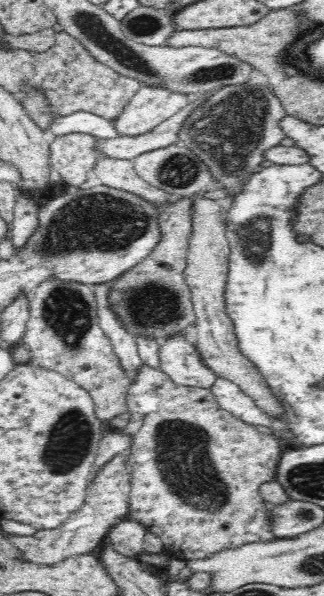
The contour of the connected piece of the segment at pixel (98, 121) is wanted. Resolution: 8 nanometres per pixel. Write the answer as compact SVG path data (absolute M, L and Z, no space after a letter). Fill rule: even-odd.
M86 111L59 116L51 121L49 128L57 136L73 132L87 133L99 139L113 139L119 136L114 120Z

